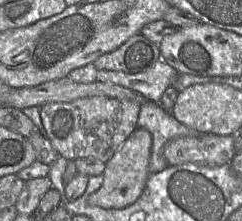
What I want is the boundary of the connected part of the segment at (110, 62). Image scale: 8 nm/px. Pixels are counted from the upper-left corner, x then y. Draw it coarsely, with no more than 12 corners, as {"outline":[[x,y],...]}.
{"outline":[[141,33],[98,57],[99,70],[135,74],[161,60]]}

